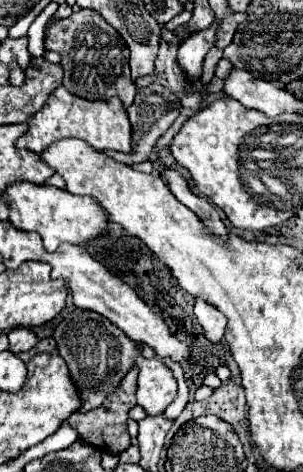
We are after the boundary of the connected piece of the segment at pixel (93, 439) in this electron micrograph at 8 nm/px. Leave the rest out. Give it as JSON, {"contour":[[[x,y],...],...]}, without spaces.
{"contour":[[[137,368],[127,372],[127,376],[123,378],[123,382],[119,384],[119,388],[115,390],[115,394],[107,396],[107,400],[103,402],[101,408],[91,410],[87,414],[71,414],[69,416],[69,426],[77,430],[79,438],[95,448],[99,448],[101,452],[111,452],[111,454],[121,454],[127,446],[131,446],[129,442],[129,432],[127,432],[127,412],[135,406],[135,390],[137,390]]]}

